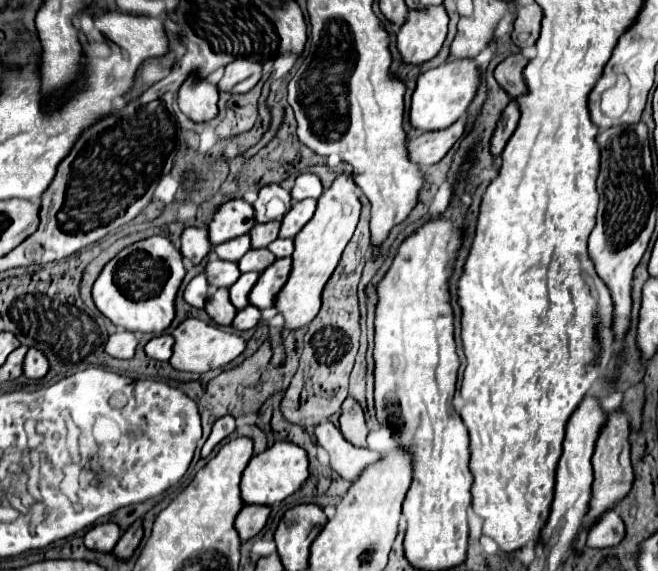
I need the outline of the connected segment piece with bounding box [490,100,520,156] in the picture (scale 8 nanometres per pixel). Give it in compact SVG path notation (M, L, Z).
M512 100L512 102L504 108L504 112L502 112L502 116L500 116L500 120L498 120L498 128L496 128L496 132L494 132L492 140L490 140L490 144L492 144L492 154L494 154L494 156L498 156L498 154L504 150L508 138L514 134L516 126L518 126L518 120L520 120L518 102Z

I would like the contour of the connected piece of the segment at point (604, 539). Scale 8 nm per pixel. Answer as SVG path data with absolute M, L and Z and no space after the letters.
M616 508L606 510L588 530L588 546L590 548L606 548L618 544L624 538L624 522Z

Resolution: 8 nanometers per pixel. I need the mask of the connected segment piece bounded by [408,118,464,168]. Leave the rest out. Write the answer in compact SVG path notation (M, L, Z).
M464 118L438 132L424 132L408 140L408 160L420 168L440 162L464 132Z

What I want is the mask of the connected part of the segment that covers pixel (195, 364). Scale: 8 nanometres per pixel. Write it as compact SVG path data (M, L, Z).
M186 318L184 322L180 322L170 332L170 336L174 338L174 348L172 348L174 354L168 360L172 364L172 368L186 370L186 372L198 372L198 374L226 366L236 356L240 356L246 348L246 342L238 334L234 334L230 330L210 326L210 324L206 324L202 320L196 320L196 318Z

